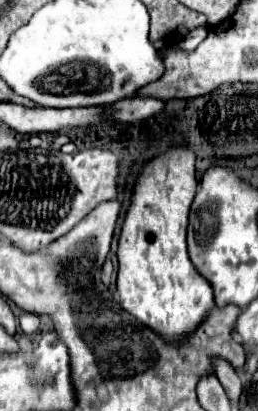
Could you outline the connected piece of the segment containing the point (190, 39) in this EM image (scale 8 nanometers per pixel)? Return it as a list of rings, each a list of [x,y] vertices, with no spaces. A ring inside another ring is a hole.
[[[197,27],[197,29],[193,29],[191,33],[187,33],[185,35],[185,39],[177,45],[179,49],[187,49],[187,51],[193,51],[203,39],[205,39],[205,35],[207,35],[207,27]]]

